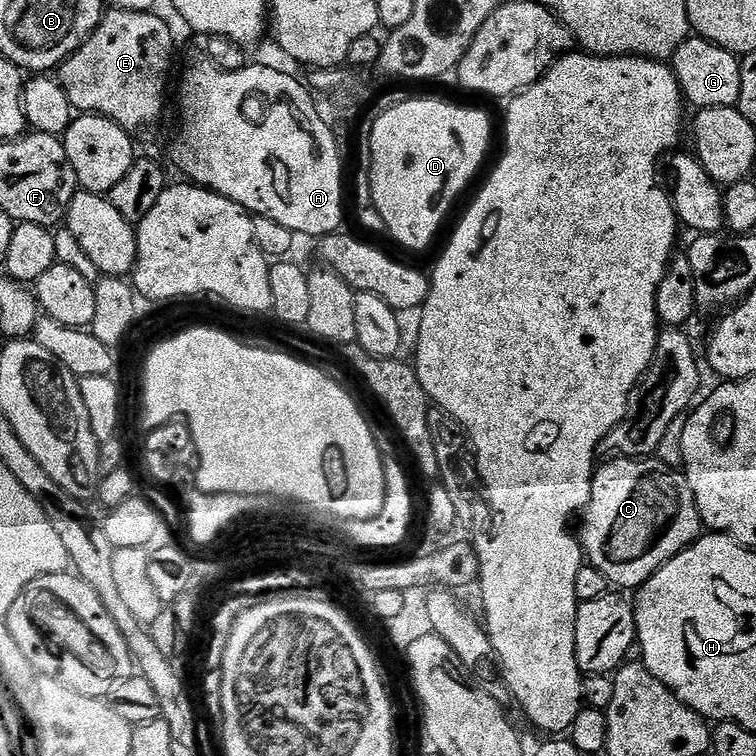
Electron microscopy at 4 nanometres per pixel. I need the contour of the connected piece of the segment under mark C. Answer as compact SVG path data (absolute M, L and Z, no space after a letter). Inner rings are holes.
M615 458L595 469L590 502L584 507L584 525L578 539L587 563L599 570L609 585L639 589L666 562L696 543L702 535L700 511L683 471L667 468L660 458Z

